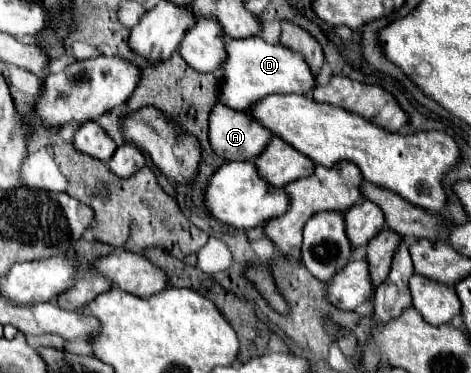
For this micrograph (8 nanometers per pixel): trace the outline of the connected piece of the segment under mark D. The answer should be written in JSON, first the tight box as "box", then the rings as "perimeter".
{"box":[218,37,314,111],"perimeter":[[[260,37],[246,39],[226,39],[226,61],[222,65],[222,79],[218,91],[218,103],[232,107],[236,111],[248,109],[252,103],[270,93],[300,93],[308,95],[314,89],[314,77],[300,53],[286,47],[270,45]]]}

